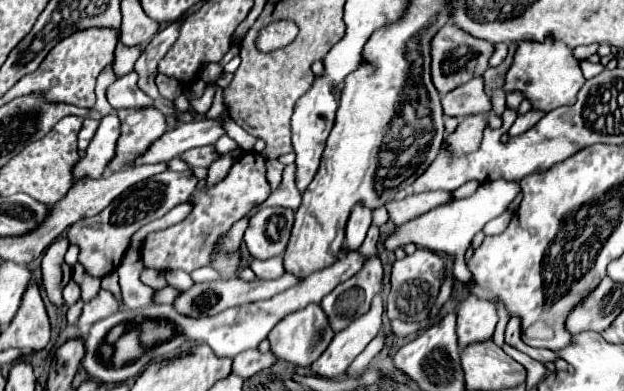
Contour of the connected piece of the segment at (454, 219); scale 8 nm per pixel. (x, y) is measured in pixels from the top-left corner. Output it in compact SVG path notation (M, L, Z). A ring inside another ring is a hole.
M493 180L489 184L481 184L477 188L477 192L469 198L461 198L461 200L453 200L447 204L441 204L425 214L421 214L419 218L403 224L401 228L397 228L387 240L385 240L385 248L389 250L397 250L397 246L401 244L417 244L421 248L429 248L433 252L445 252L445 254L453 254L455 256L455 264L453 264L453 274L461 284L469 284L469 280L473 280L473 276L469 276L469 268L463 260L465 250L471 244L471 238L483 230L483 226L497 218L499 214L503 214L507 210L507 206L511 204L511 200L517 196L519 192L519 184L517 182L507 182L507 180Z

